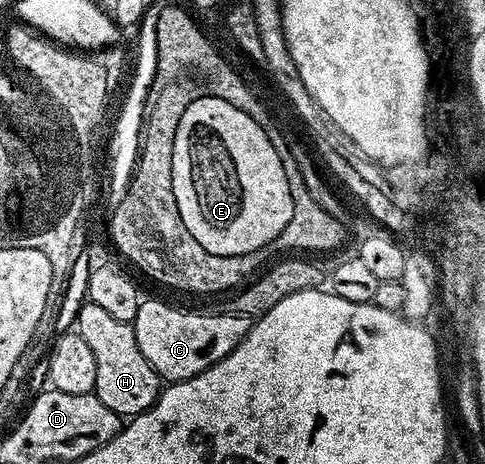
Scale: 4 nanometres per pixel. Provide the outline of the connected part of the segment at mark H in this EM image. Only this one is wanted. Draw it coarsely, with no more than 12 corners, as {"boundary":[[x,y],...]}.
{"boundary":[[85,302],[75,330],[95,354],[93,392],[143,414],[163,381],[132,324]]}

